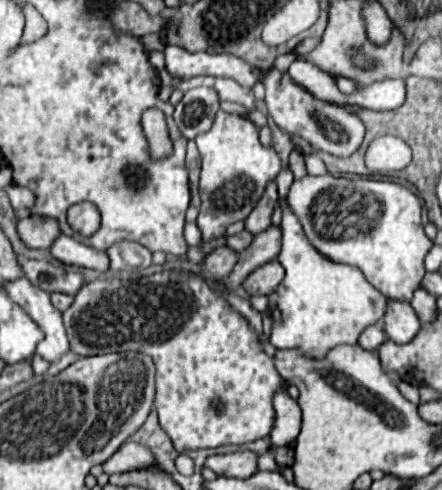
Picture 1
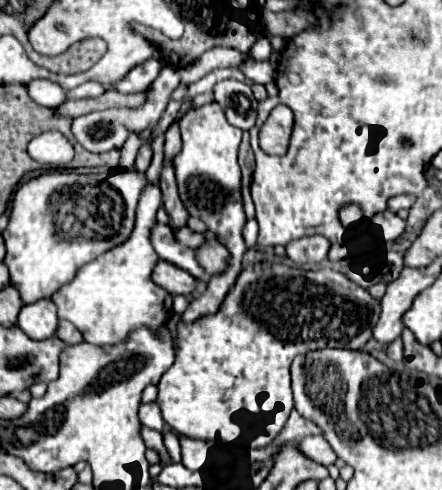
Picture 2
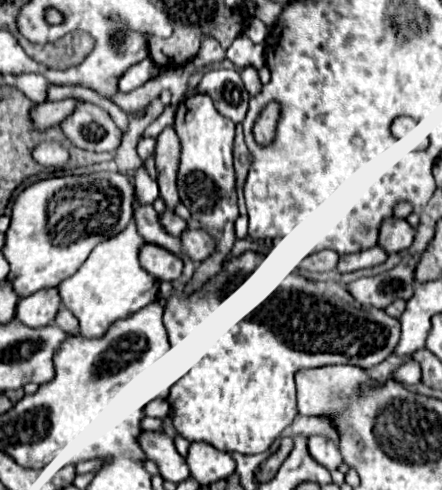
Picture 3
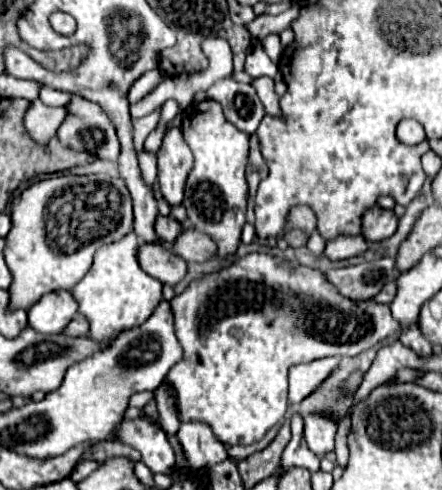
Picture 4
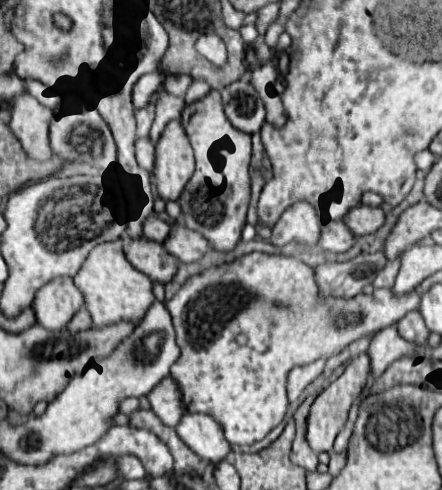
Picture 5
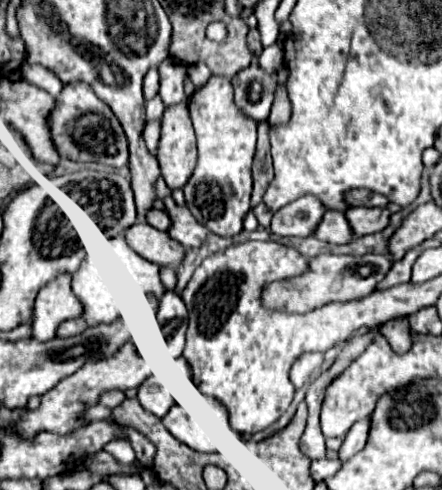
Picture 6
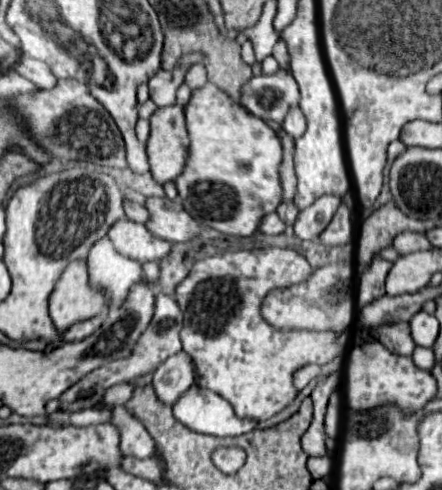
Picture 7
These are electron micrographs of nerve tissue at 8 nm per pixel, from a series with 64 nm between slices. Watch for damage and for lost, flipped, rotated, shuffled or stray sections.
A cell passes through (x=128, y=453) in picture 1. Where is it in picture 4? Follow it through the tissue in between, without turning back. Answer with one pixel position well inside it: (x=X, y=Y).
(x=320, y=428)

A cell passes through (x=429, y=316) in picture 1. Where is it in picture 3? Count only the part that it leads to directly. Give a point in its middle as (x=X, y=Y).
(x=0, y=300)

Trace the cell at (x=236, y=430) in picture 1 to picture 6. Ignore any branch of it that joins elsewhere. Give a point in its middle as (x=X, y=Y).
(x=238, y=352)

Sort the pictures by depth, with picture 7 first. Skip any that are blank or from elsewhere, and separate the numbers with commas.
7, 6, 5, 4, 3, 2, 1

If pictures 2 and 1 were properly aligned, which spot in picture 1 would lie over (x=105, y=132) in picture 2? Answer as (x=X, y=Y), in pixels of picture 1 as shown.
(x=334, y=136)

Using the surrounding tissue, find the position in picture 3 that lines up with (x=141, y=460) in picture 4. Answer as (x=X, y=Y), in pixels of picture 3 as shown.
(x=150, y=469)

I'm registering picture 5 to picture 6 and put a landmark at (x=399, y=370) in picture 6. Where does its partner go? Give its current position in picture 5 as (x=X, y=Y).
(x=381, y=382)

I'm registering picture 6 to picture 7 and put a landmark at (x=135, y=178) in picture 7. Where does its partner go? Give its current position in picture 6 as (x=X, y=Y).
(x=144, y=178)

